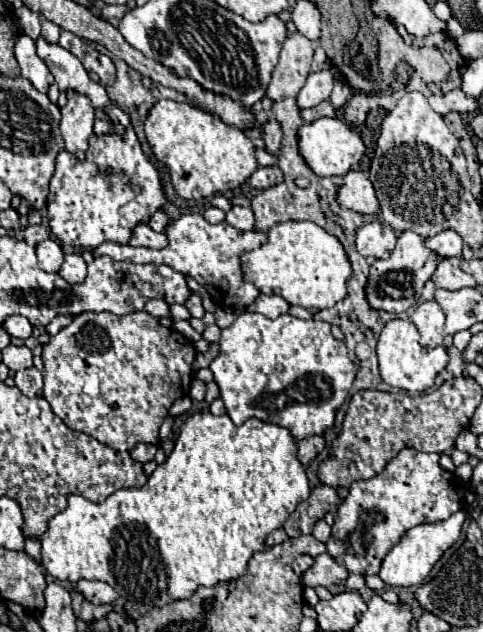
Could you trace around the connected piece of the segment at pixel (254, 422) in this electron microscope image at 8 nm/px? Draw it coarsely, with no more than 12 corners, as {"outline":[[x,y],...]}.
{"outline":[[211,412],[143,488],[69,496],[57,580],[165,606],[309,496],[289,430]]}

